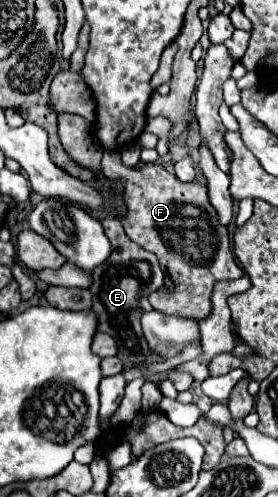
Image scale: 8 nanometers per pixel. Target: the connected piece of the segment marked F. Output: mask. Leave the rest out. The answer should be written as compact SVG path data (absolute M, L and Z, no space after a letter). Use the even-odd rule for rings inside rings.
M103 151L101 167L108 180L120 179L125 183L124 200L128 214L122 220L122 226L128 238L162 260L160 264L168 278L166 290L156 290L150 294L152 308L196 316L196 320L208 318L212 312L212 286L218 280L242 278L244 270L240 270L234 260L228 228L218 222L216 210L208 200L206 184L174 180L174 176L160 164L128 168L116 151ZM198 200L204 200L204 206L198 206Z

